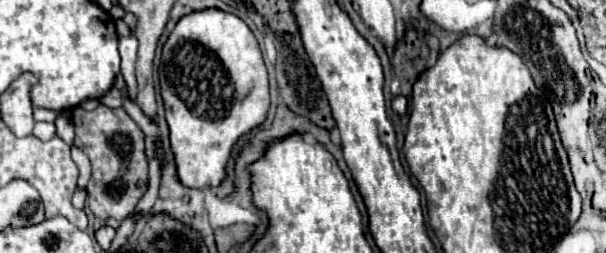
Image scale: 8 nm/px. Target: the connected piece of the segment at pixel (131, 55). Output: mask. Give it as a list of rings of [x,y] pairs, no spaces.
[[[133,35],[119,39],[119,53],[121,53],[121,75],[125,77],[129,97],[135,101],[137,95],[137,81],[135,81],[135,61],[137,61],[137,39]]]

